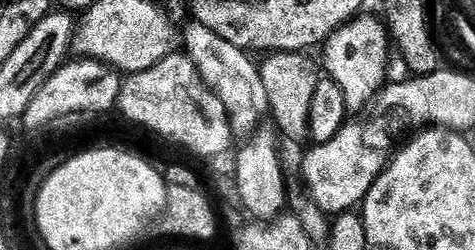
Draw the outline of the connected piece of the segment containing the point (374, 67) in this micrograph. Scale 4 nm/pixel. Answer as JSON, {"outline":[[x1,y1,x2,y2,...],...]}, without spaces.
{"outline":[[354,17,336,31,323,43,325,50,325,66,323,70,335,84,341,86,345,104,349,108,354,106,368,107,373,99,381,93,386,85,385,65,391,54,391,39,386,27,373,18]]}

